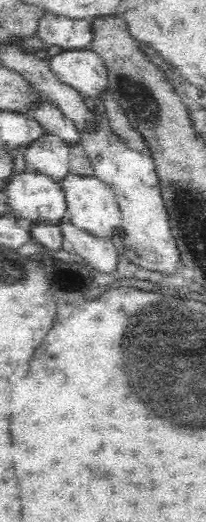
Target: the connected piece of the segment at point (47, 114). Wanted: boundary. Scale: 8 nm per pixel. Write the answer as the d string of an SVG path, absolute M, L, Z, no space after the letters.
M44 99L42 105L38 105L36 109L32 111L30 117L36 118L41 123L47 135L58 136L70 146L80 144L80 134L75 124L64 117L60 108Z

